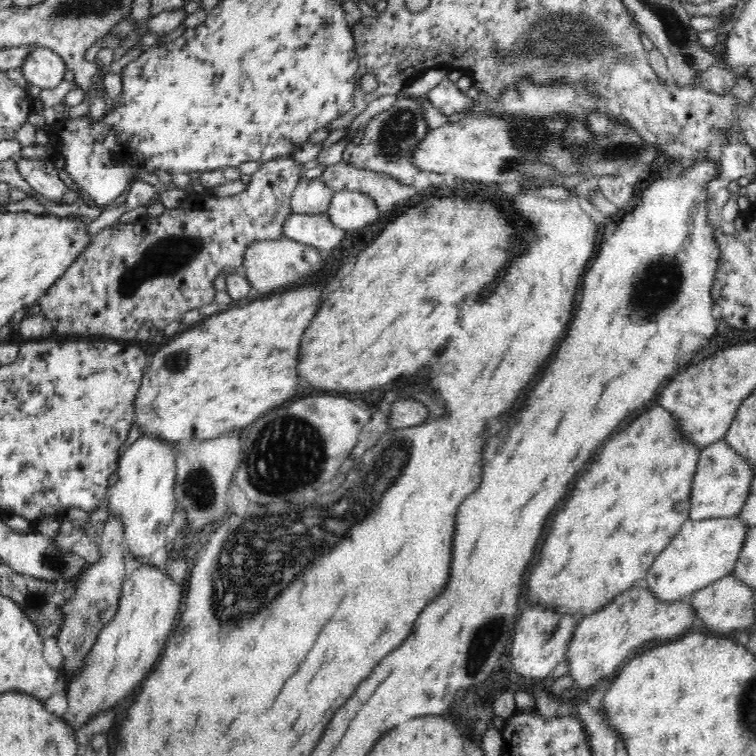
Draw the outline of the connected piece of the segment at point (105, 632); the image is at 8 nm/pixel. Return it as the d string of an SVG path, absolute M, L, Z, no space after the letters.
M143 561L140 569L126 575L118 599L116 614L102 627L98 639L84 657L79 673L66 682L68 708L61 718L78 729L102 710L130 701L134 688L156 664L170 638L182 598L182 586L174 583L166 568L152 566Z

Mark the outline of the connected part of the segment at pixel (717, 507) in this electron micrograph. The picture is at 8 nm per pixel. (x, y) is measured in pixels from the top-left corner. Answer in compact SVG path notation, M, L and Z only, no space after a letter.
M724 438L704 447L698 456L696 474L692 480L689 519L700 521L710 518L732 518L740 515L744 509L744 503L748 499L754 470L755 466L750 465L748 459L744 459L736 453Z

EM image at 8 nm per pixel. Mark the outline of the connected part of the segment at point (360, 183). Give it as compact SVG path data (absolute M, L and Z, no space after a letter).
M344 162L328 166L318 179L334 192L359 192L371 198L381 213L396 208L396 204L408 202L408 198L418 196L420 191L394 180L389 174L358 169Z

